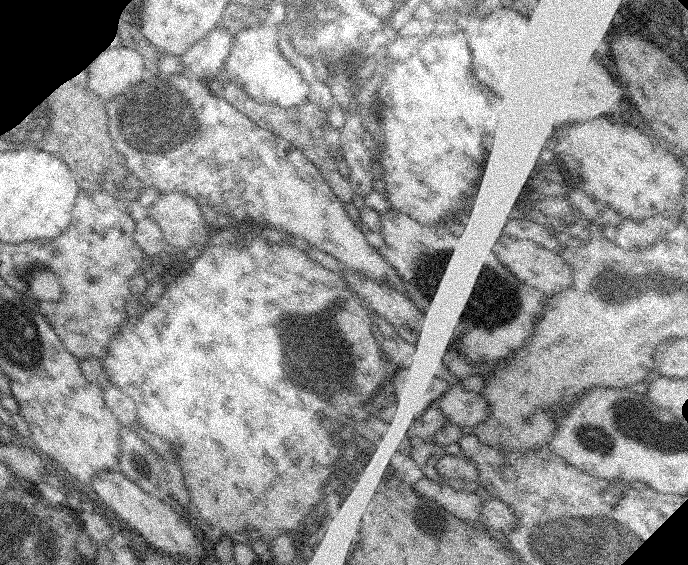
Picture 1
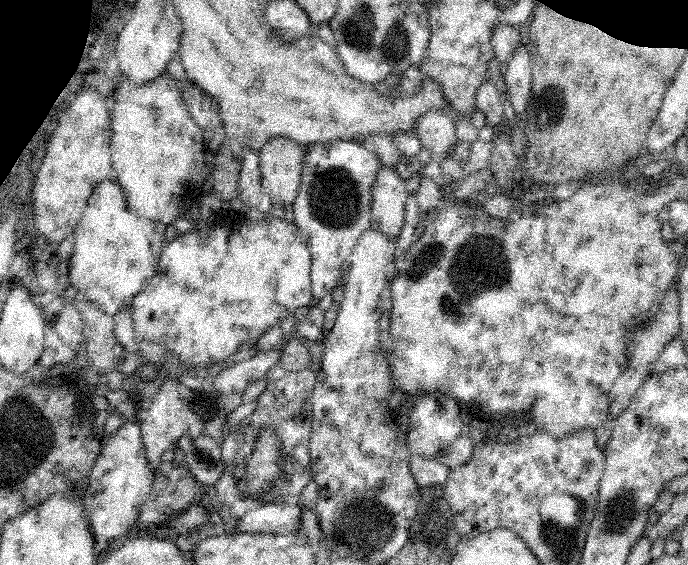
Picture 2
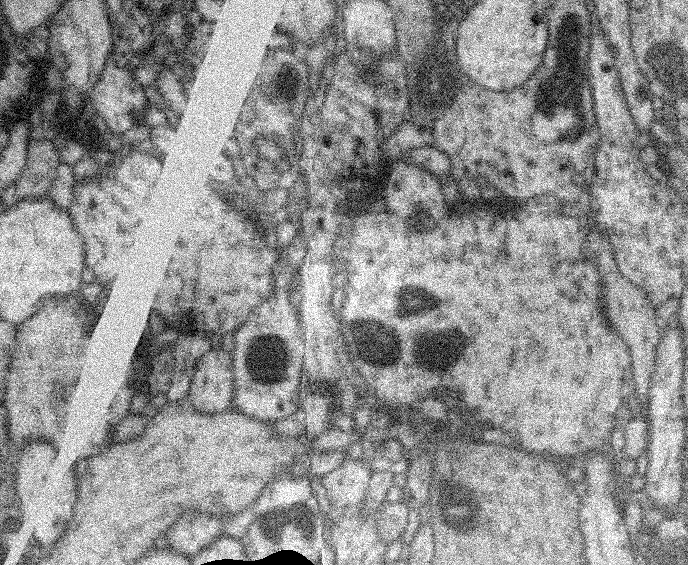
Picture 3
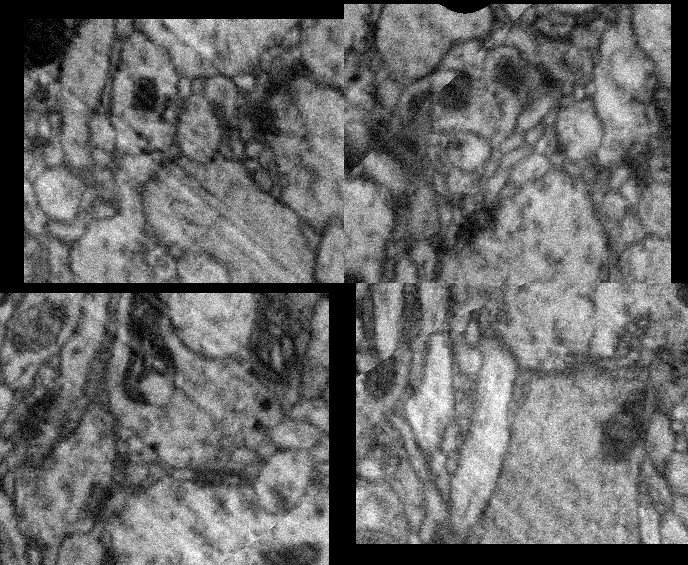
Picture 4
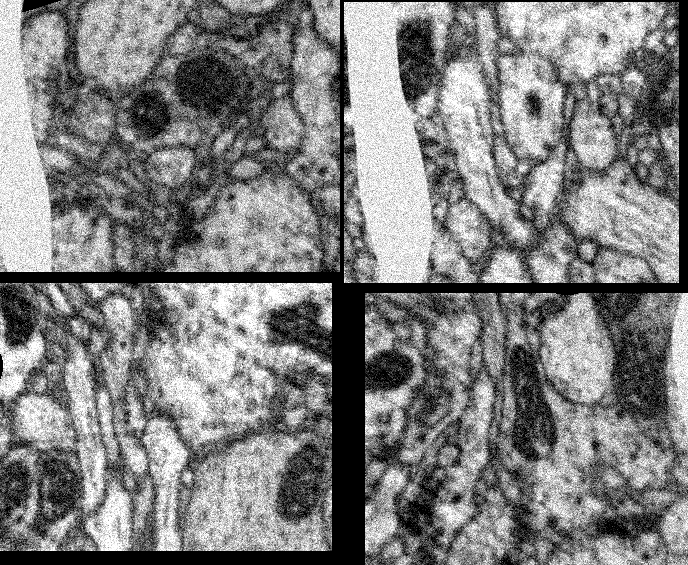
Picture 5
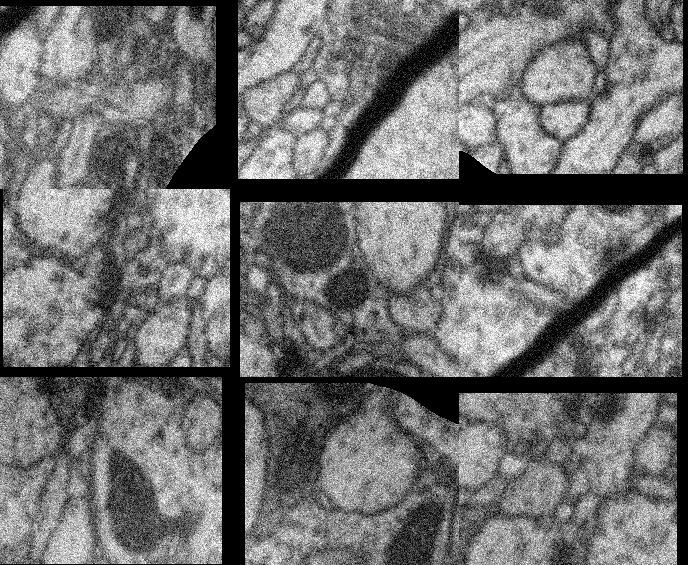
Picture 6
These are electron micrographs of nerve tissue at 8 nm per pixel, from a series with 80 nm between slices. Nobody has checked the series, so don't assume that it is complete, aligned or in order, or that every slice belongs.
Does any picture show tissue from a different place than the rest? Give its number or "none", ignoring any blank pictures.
none

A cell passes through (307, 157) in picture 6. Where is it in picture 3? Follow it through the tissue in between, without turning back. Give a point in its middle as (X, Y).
(391, 519)

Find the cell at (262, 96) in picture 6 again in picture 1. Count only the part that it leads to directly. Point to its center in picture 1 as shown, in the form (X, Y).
(465, 409)

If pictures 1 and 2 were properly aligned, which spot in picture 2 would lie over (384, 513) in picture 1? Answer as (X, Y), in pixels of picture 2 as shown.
(572, 142)

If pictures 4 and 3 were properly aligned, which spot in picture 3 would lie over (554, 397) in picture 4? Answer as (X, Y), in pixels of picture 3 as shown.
(531, 466)

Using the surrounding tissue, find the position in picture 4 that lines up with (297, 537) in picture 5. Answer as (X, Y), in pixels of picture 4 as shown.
(620, 465)

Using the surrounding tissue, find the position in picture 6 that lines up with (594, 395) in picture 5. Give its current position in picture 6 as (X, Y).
(337, 501)

